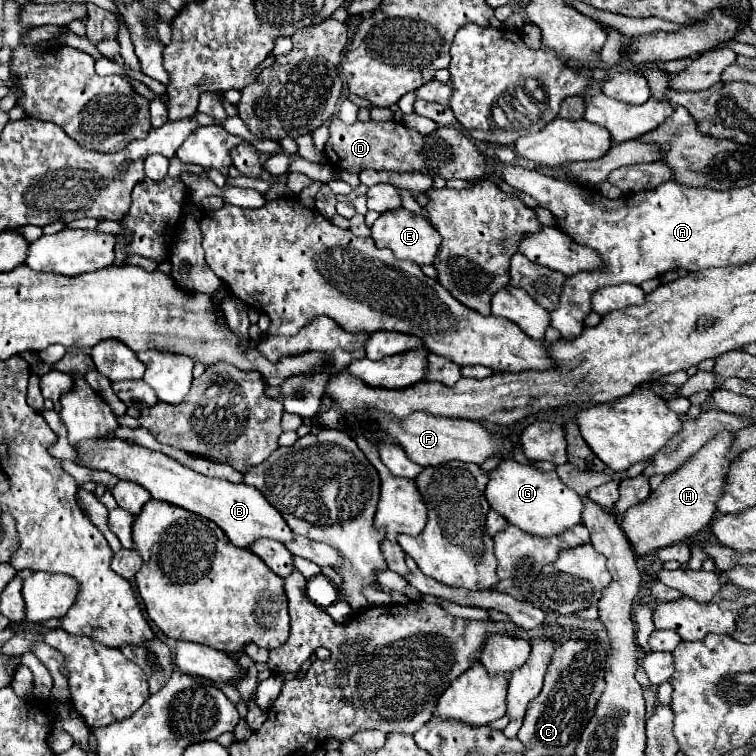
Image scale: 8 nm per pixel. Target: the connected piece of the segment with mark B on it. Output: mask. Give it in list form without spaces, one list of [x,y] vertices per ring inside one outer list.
[[[116,437],[86,439],[86,441],[80,441],[74,449],[78,455],[78,461],[76,461],[78,465],[96,469],[96,471],[108,471],[116,475],[120,481],[138,483],[152,495],[152,499],[166,501],[166,503],[184,507],[192,513],[198,513],[202,517],[208,517],[226,533],[226,537],[236,547],[250,547],[260,539],[276,539],[280,543],[288,543],[294,539],[294,533],[288,527],[288,523],[284,523],[282,515],[254,487],[200,475],[180,465],[178,461],[174,461],[164,453],[150,451],[142,445],[128,443]]]

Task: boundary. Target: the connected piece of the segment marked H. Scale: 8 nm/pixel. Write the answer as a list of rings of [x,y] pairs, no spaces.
[[[724,431],[710,439],[698,453],[694,453],[680,469],[676,469],[666,481],[648,495],[644,503],[638,503],[618,517],[618,523],[632,547],[632,553],[642,557],[656,549],[664,549],[676,541],[686,541],[702,531],[716,513],[716,501],[722,495],[722,485],[730,469],[730,445],[734,433]]]

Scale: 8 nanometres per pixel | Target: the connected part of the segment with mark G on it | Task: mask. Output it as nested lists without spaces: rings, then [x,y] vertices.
[[[502,459],[494,471],[488,473],[486,501],[492,509],[498,511],[510,525],[520,527],[522,531],[538,537],[550,537],[566,531],[580,523],[582,499],[576,491],[566,487],[556,471],[540,471],[530,465],[522,465],[514,459]]]

